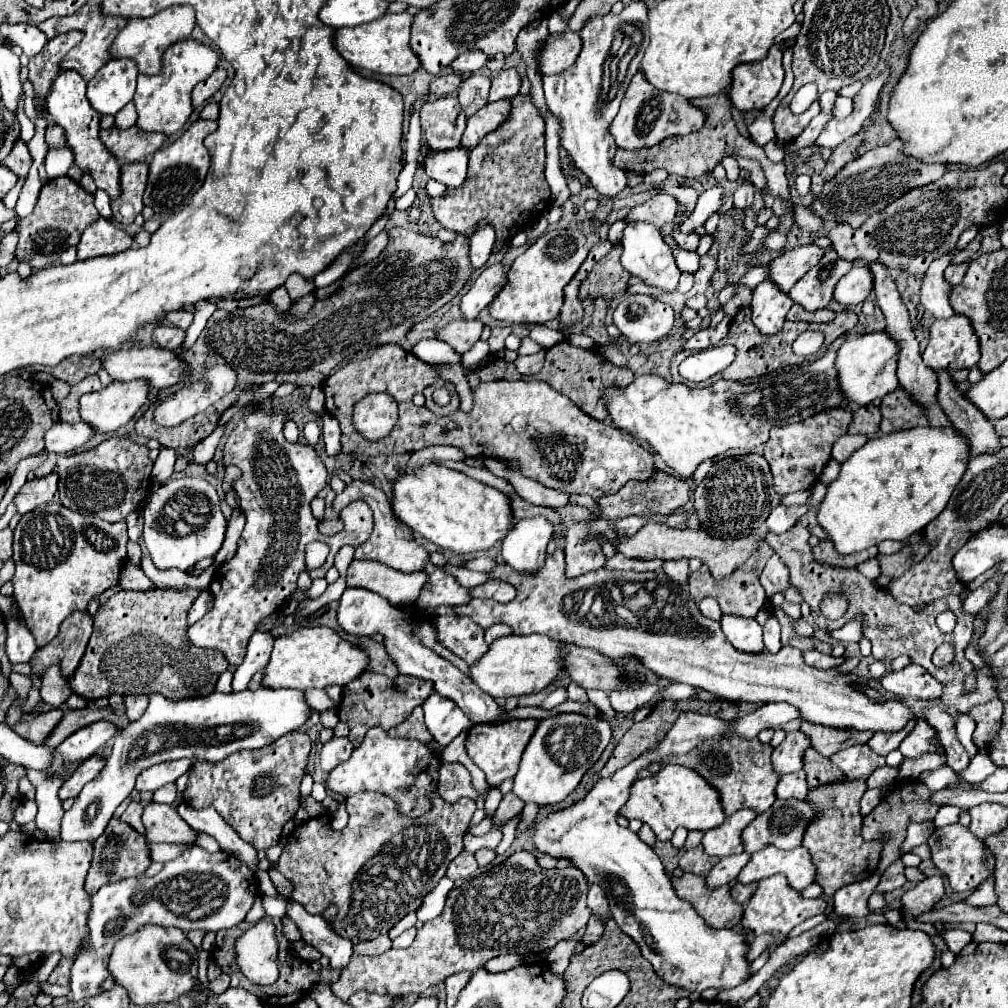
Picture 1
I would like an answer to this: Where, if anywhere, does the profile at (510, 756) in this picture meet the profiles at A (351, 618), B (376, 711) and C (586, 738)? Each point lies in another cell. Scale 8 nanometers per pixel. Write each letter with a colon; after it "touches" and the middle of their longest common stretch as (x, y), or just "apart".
A: touches (483, 722)
B: apart
C: touches (525, 747)

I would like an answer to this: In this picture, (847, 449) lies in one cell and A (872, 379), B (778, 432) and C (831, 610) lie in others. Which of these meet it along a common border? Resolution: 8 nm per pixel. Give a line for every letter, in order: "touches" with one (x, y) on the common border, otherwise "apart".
A: apart
B: touches (834, 442)
C: apart

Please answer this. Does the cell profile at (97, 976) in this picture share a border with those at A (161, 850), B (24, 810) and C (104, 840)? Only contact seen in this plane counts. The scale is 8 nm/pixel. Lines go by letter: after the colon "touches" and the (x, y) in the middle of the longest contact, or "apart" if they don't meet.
A: touches (178, 856)
B: apart
C: touches (116, 881)

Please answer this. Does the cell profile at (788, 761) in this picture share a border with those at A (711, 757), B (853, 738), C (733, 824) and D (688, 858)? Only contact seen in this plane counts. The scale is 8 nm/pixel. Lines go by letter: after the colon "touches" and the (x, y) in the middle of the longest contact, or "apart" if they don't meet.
A: touches (771, 764)
B: touches (805, 737)
C: apart
D: apart

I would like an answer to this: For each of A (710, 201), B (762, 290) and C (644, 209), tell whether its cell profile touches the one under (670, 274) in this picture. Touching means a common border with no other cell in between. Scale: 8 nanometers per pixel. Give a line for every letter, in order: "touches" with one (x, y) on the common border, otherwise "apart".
A: apart
B: apart
C: touches (645, 221)

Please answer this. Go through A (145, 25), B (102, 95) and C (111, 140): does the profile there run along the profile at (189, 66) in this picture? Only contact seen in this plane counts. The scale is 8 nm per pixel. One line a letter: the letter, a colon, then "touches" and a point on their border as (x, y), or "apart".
A: touches (161, 57)
B: touches (135, 87)
C: touches (151, 131)

